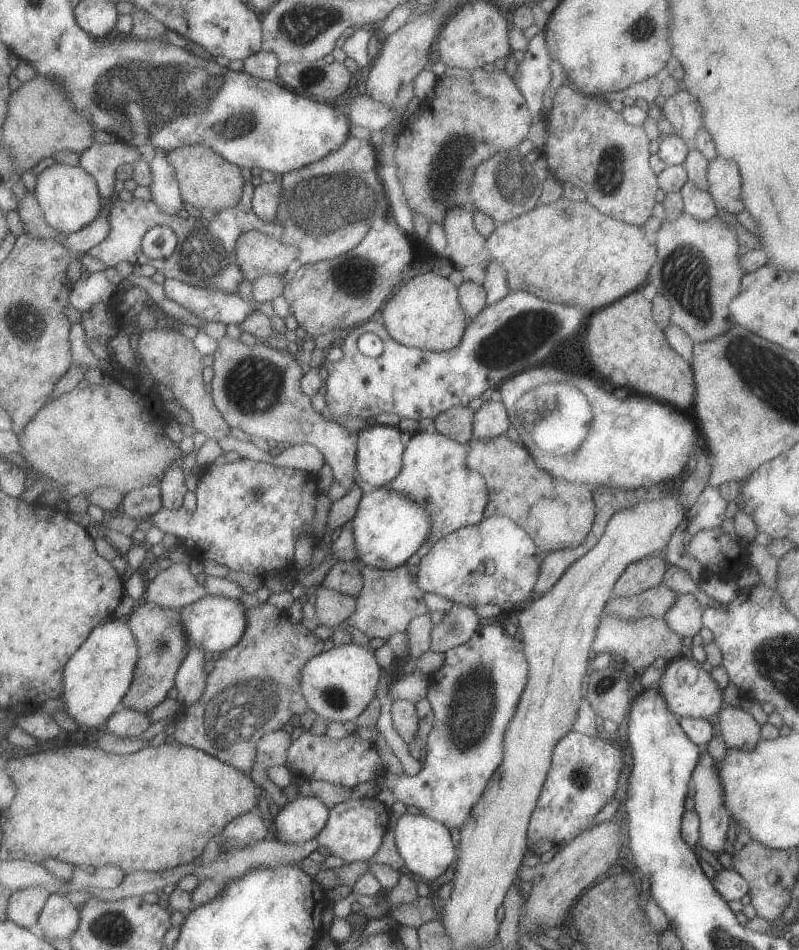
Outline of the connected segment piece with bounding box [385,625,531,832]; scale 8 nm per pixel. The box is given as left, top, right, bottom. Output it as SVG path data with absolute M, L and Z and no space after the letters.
M485 625L478 629L470 642L447 652L444 668L431 676L432 686L428 697L437 712L437 721L429 736L422 770L413 776L407 773L403 776L391 772L387 774L385 788L393 791L396 800L417 806L433 819L450 828L459 828L462 832L475 814L476 805L483 800L492 778L505 761L508 729L519 712L531 680L531 662L525 648L525 640L509 635L505 627Z

